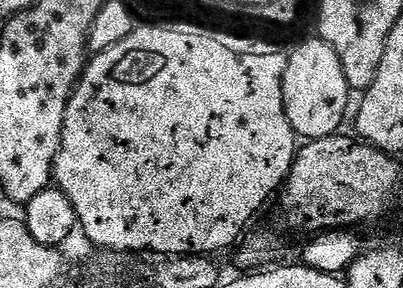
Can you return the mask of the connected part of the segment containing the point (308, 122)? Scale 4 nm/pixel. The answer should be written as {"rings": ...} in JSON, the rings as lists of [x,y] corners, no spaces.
{"rings":[[[304,40],[288,52],[284,75],[284,109],[297,137],[305,141],[335,136],[344,124],[348,112],[350,89],[342,70],[340,55],[325,40]]]}

